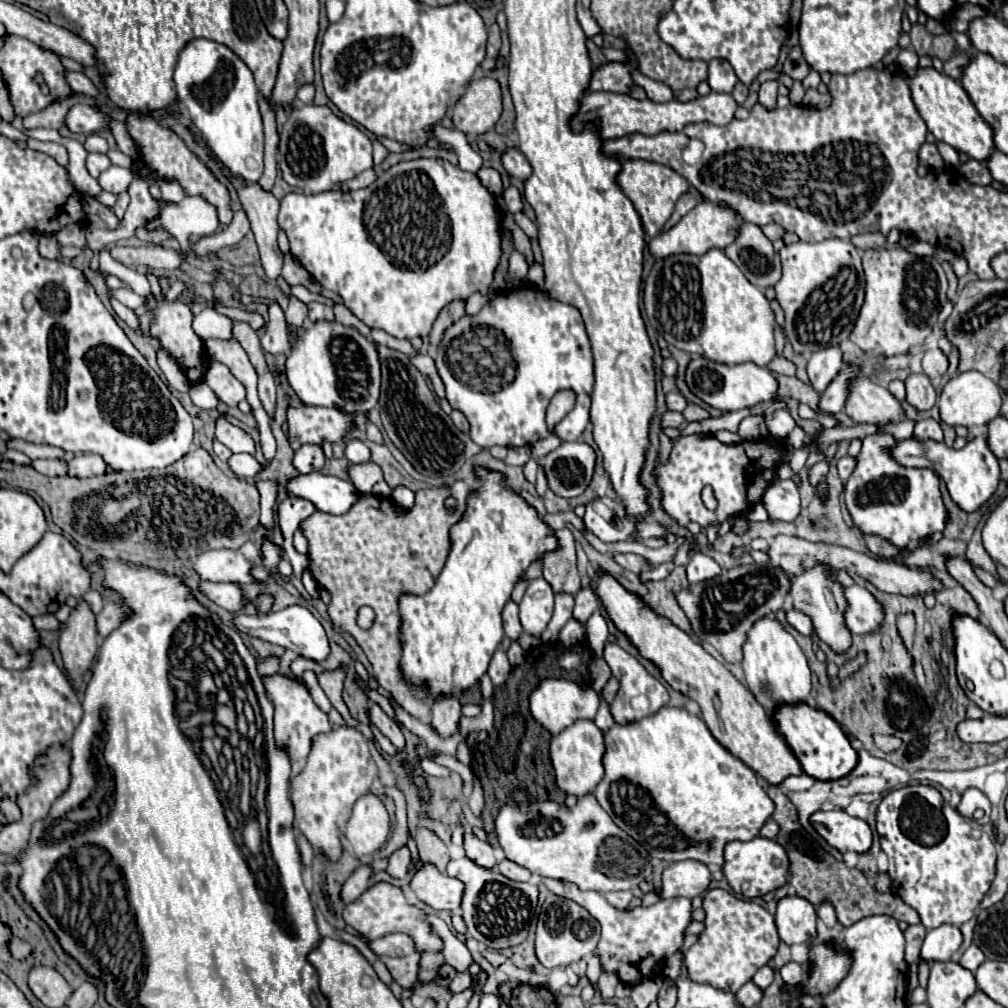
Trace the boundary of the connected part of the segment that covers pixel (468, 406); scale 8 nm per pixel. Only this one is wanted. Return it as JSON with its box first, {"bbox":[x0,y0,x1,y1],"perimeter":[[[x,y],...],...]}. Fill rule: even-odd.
{"bbox":[434,284,594,448],"perimeter":[[[530,284],[498,294],[474,318],[470,316],[460,318],[460,322],[452,324],[444,332],[444,338],[436,354],[438,356],[434,360],[438,374],[446,386],[446,398],[452,408],[464,412],[464,416],[470,422],[470,438],[482,448],[492,448],[496,444],[530,446],[536,440],[546,438],[550,434],[546,426],[546,408],[550,398],[558,390],[572,390],[576,394],[576,404],[572,412],[568,412],[568,416],[564,416],[558,422],[558,426],[554,426],[554,434],[564,442],[580,440],[586,424],[590,422],[588,410],[590,410],[592,386],[594,386],[592,350],[580,312],[574,306],[548,298],[544,292],[536,290]],[[490,326],[494,330],[504,332],[508,338],[504,338],[504,334],[500,332],[492,332],[492,330],[484,332],[484,328]]]}

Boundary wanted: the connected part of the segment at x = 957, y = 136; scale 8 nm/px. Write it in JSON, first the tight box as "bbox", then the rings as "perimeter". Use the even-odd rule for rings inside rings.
{"bbox":[910,68,992,160],"perimeter":[[[916,68],[916,74],[910,78],[910,94],[912,100],[924,118],[928,130],[936,136],[936,140],[950,144],[956,150],[962,150],[974,160],[988,160],[988,154],[992,154],[992,128],[976,114],[976,108],[972,106],[968,94],[964,92],[962,84],[954,78],[950,78],[944,72],[938,72],[936,68]]]}

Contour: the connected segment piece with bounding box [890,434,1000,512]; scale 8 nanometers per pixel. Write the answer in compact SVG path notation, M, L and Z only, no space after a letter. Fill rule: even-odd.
M986 434L976 436L972 442L968 442L962 450L946 448L942 442L916 442L916 440L898 440L894 448L890 450L892 458L902 466L930 466L936 470L942 480L946 482L946 488L950 492L950 498L954 504L964 512L976 512L994 492L1000 482L1000 468L996 456L988 450Z

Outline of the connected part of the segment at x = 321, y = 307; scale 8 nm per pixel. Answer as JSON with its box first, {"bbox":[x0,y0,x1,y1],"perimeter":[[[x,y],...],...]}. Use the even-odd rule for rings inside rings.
{"bbox":[308,302,332,322],"perimeter":[[[310,302],[310,304],[308,304],[308,308],[310,308],[310,320],[312,320],[312,322],[332,318],[332,316],[330,316],[328,306],[326,306],[326,304],[322,304],[322,302]]]}

